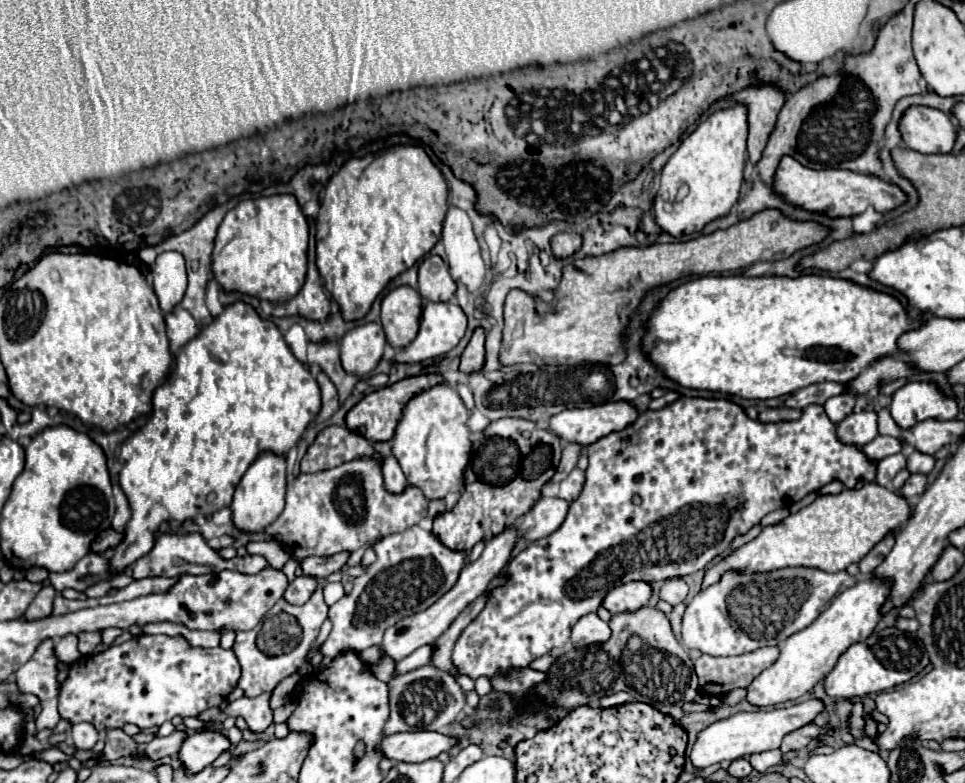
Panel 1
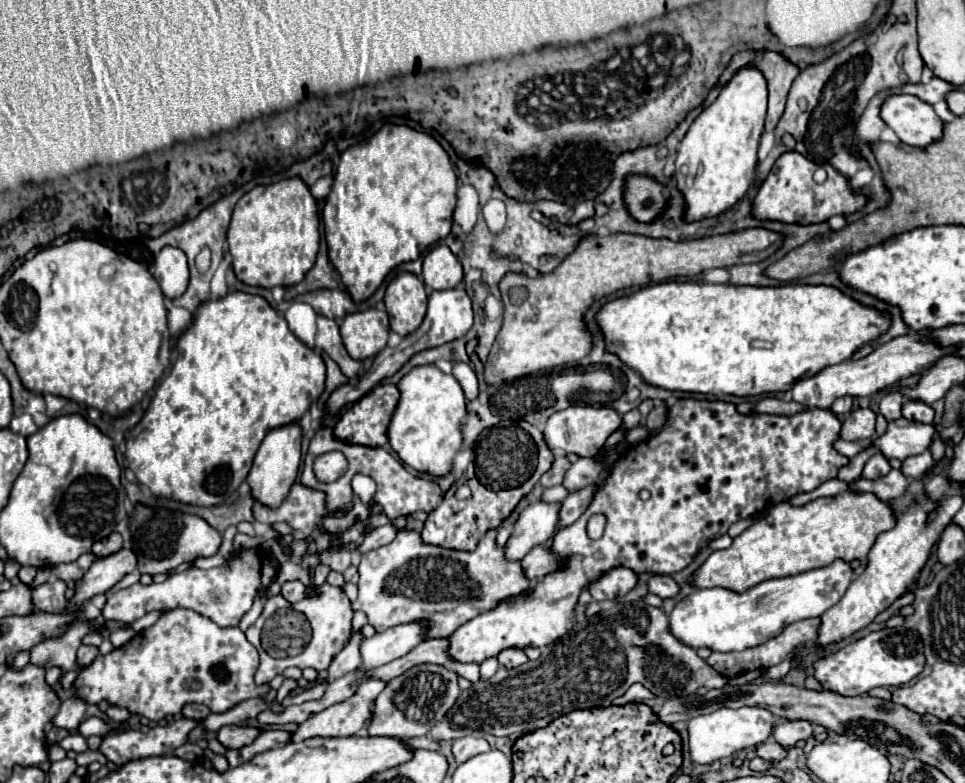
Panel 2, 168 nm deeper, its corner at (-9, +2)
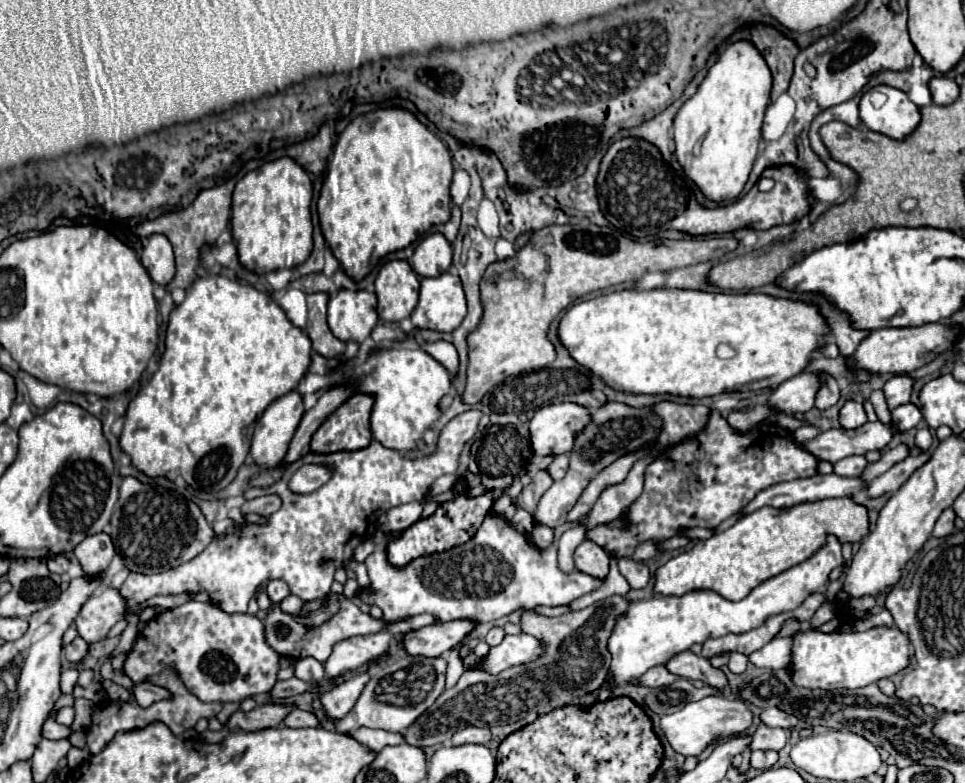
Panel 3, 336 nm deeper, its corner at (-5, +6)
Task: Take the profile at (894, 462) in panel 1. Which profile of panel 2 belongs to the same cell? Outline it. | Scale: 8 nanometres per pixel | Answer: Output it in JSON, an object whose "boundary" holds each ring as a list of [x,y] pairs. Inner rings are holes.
{"boundary":[[[875,454],[875,456],[869,458],[869,462],[865,464],[861,476],[863,476],[863,478],[869,478],[869,480],[877,480],[877,478],[889,474],[889,472],[891,472],[889,460],[887,460],[883,454]]]}

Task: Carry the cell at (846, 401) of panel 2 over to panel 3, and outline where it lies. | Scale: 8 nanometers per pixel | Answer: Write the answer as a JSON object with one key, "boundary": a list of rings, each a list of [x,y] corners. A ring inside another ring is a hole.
{"boundary":[[[827,376],[821,384],[821,388],[817,390],[817,396],[815,396],[815,406],[819,410],[827,410],[831,408],[835,402],[839,400],[839,386],[835,382],[833,376]]]}

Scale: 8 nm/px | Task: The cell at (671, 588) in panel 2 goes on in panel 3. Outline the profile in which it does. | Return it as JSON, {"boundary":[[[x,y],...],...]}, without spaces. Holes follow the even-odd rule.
{"boundary":[[[619,558],[619,572],[627,578],[631,588],[643,588],[649,582],[649,568],[631,558]]]}

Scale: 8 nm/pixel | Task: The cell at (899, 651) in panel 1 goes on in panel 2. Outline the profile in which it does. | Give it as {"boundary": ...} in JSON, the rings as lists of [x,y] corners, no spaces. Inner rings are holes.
{"boundary":[[[883,628],[815,662],[815,678],[823,684],[825,690],[837,692],[841,696],[861,696],[875,686],[889,688],[889,686],[907,684],[917,674],[921,674],[923,666],[925,666],[925,654],[917,630]]]}

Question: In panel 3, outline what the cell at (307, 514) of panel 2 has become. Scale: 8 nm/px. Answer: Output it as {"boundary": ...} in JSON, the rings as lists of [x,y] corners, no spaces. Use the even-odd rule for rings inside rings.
{"boundary":[[[259,496],[259,498],[247,500],[241,506],[241,512],[243,514],[253,512],[253,514],[259,514],[259,516],[269,516],[275,510],[279,510],[279,506],[281,506],[281,498],[279,496]]]}

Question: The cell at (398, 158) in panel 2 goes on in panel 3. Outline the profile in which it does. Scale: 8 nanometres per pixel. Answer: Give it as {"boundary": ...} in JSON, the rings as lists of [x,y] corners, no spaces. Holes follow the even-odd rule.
{"boundary":[[[379,108],[353,118],[333,148],[317,202],[323,236],[343,270],[351,278],[361,280],[385,254],[407,248],[431,226],[447,222],[451,218],[451,176],[453,164],[447,144],[429,132],[409,110]]]}

